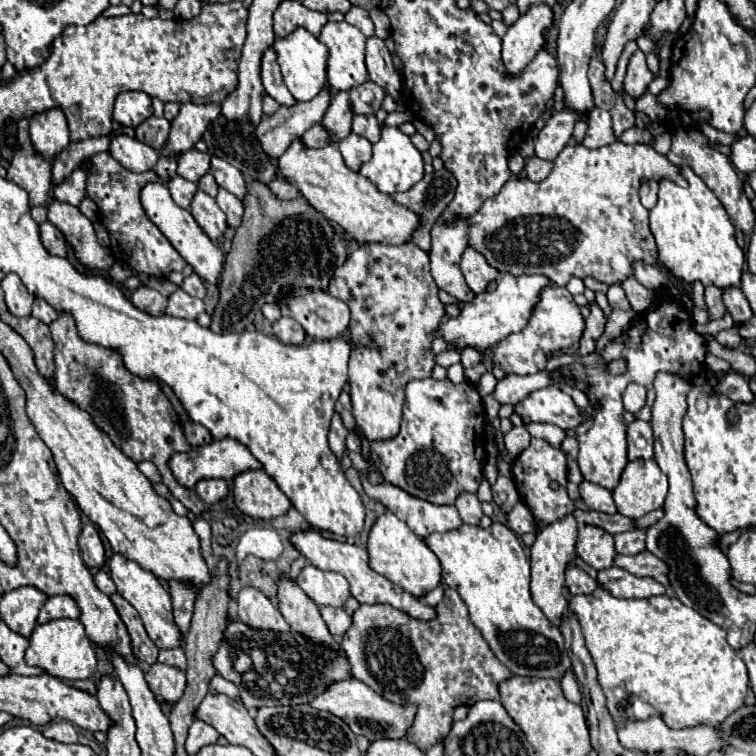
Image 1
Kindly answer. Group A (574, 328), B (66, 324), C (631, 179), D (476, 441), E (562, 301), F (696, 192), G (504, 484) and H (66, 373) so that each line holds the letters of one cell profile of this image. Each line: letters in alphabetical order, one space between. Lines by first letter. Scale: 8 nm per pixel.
A E
B H
C
D
F
G

